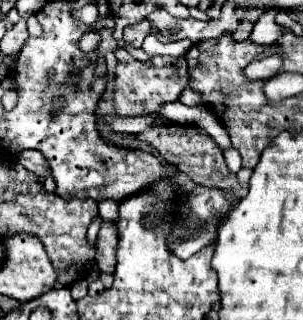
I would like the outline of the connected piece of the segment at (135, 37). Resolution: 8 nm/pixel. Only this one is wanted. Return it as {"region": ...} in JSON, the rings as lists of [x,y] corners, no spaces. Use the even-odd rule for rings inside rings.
{"region":[[[143,20],[143,22],[137,22],[133,26],[125,26],[123,40],[125,40],[125,44],[131,44],[133,48],[139,48],[147,34],[151,34],[151,22]]]}

